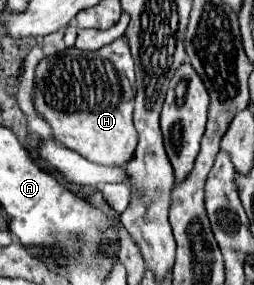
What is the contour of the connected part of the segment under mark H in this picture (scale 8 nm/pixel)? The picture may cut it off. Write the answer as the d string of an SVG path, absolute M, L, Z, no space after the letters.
M125 38L87 52L67 48L61 54L43 60L35 68L35 110L49 122L53 138L63 146L79 152L83 158L123 166L135 152L137 132L133 128L135 72L129 44Z

